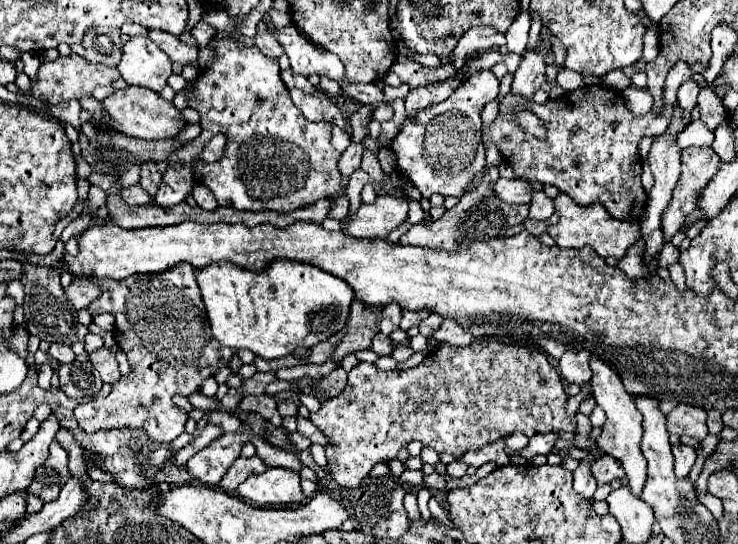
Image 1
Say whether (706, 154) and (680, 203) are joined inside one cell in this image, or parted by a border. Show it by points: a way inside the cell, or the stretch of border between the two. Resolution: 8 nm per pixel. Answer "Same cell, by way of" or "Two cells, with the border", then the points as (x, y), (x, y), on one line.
Same cell, by way of (695, 182)

